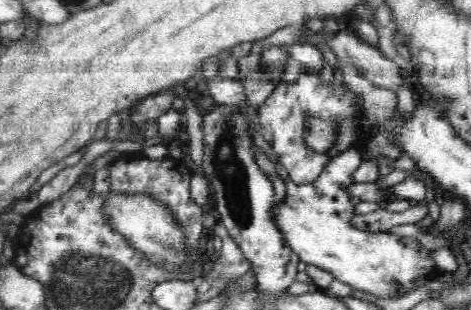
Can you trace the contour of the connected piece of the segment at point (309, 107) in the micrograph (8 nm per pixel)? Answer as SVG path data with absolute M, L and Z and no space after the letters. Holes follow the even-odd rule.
M302 71L297 80L283 80L275 82L271 95L261 106L257 114L261 136L272 146L278 155L279 162L287 169L289 178L298 185L313 183L320 175L324 166L345 151L357 150L363 152L368 139L357 136L357 128L353 120L361 114L357 110L357 98L353 91L343 82L343 78L323 80L315 73ZM309 116L319 117L337 123L338 133L334 146L326 153L317 153L309 149L302 139L302 124Z

